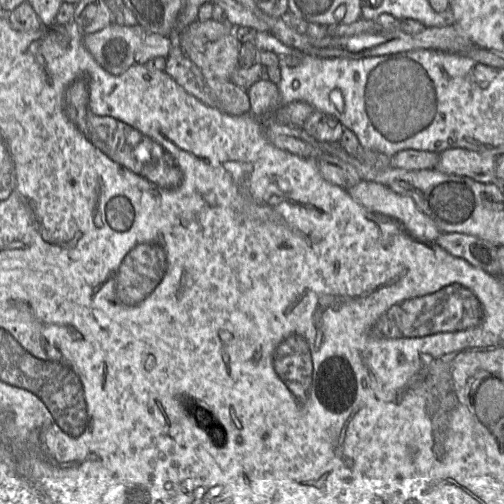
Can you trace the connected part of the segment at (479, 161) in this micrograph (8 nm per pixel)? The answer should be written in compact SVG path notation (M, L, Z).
M449 148L439 153L435 169L482 183L496 183L496 157L466 148Z

